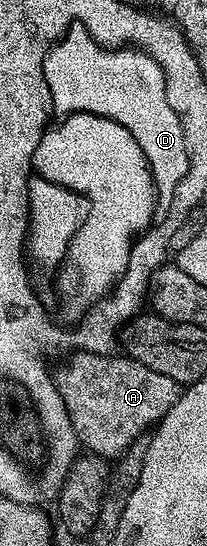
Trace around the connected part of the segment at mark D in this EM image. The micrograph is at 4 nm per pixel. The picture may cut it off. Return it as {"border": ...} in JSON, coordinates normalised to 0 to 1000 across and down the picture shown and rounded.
{"border":[[[324,51],[256,103],[324,117],[362,110],[367,125],[213,123],[188,147],[227,161],[227,212],[208,212],[188,249],[227,253],[304,234],[295,223],[362,216],[498,220],[614,242],[671,271],[700,304],[749,308],[758,322],[903,322],[918,273],[903,273],[884,198],[826,190],[826,176],[807,176],[807,132],[787,132],[787,117],[710,88],[671,88],[671,73],[575,73],[575,81],[522,90],[386,51]]]}

